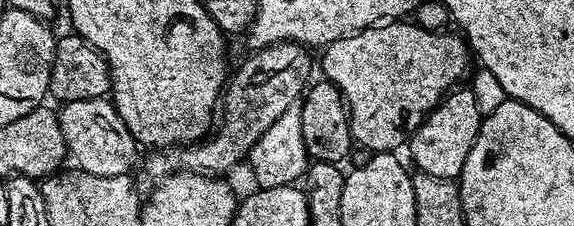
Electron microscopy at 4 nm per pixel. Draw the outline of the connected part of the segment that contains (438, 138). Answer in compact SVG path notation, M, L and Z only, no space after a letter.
M453 88L428 114L428 118L416 128L416 132L410 138L415 168L426 175L434 175L438 179L447 181L459 178L462 167L466 163L466 155L470 155L470 147L474 147L474 139L478 139L482 120L480 108L471 88L460 88Z

